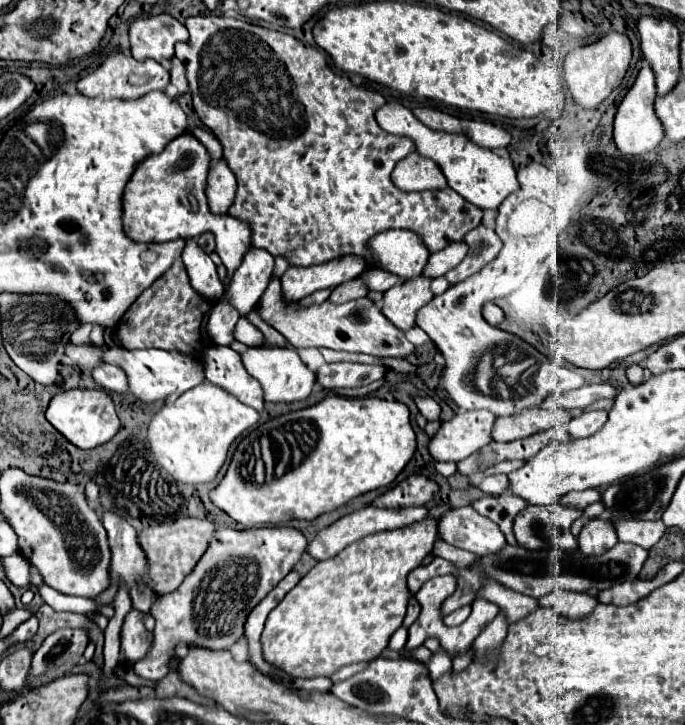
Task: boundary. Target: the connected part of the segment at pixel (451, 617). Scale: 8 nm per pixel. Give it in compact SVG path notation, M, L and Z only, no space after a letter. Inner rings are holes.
M462 606L462 608L458 608L456 612L452 612L452 614L448 614L446 618L444 618L444 624L446 626L460 626L468 616L470 616L470 606Z

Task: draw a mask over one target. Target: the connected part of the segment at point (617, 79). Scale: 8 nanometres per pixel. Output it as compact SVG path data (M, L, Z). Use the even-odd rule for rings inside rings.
M610 32L602 40L590 44L590 46L572 50L564 58L564 80L566 80L566 86L568 86L574 102L586 110L598 108L610 96L610 92L622 82L622 78L628 70L630 58L632 58L630 40L628 40L628 36L618 34L618 32Z

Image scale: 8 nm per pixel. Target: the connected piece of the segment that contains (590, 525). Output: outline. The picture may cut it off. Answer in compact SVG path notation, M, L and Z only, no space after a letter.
M602 518L588 520L578 536L578 546L586 556L598 556L606 552L608 546L614 546L616 542L618 542L618 536L614 526Z

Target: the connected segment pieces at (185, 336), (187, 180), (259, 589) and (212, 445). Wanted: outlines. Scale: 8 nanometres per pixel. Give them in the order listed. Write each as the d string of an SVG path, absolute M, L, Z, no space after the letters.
M176 260L166 274L162 274L150 288L146 288L138 296L138 300L118 322L116 334L122 348L126 350L160 348L166 352L202 354L210 344L206 324L212 308L214 308L214 302L200 296L190 286L190 278L186 274L186 268L182 266L182 260Z
M194 128L174 138L160 154L140 162L124 190L122 222L126 234L136 242L166 242L214 230L220 216L210 210L206 200L210 156L222 158L220 142L208 130Z
M218 526L206 554L186 580L170 594L156 600L150 614L156 618L154 644L150 654L134 664L134 672L144 680L162 680L178 642L224 650L244 634L248 612L294 568L306 550L306 538L298 528L250 528L232 530Z
M202 382L186 390L176 402L166 404L148 426L148 444L156 462L176 480L184 484L206 484L212 482L224 460L228 458L228 448L232 442L248 428L258 422L260 414L244 406L238 398L222 388Z

